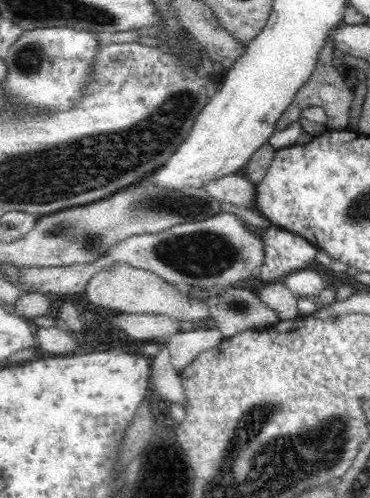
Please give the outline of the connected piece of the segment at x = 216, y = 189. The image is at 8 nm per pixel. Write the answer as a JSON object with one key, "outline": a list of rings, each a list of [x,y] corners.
{"outline":[[[244,173],[226,175],[220,179],[208,181],[202,188],[220,203],[252,208],[251,203],[254,200],[255,189]]]}

